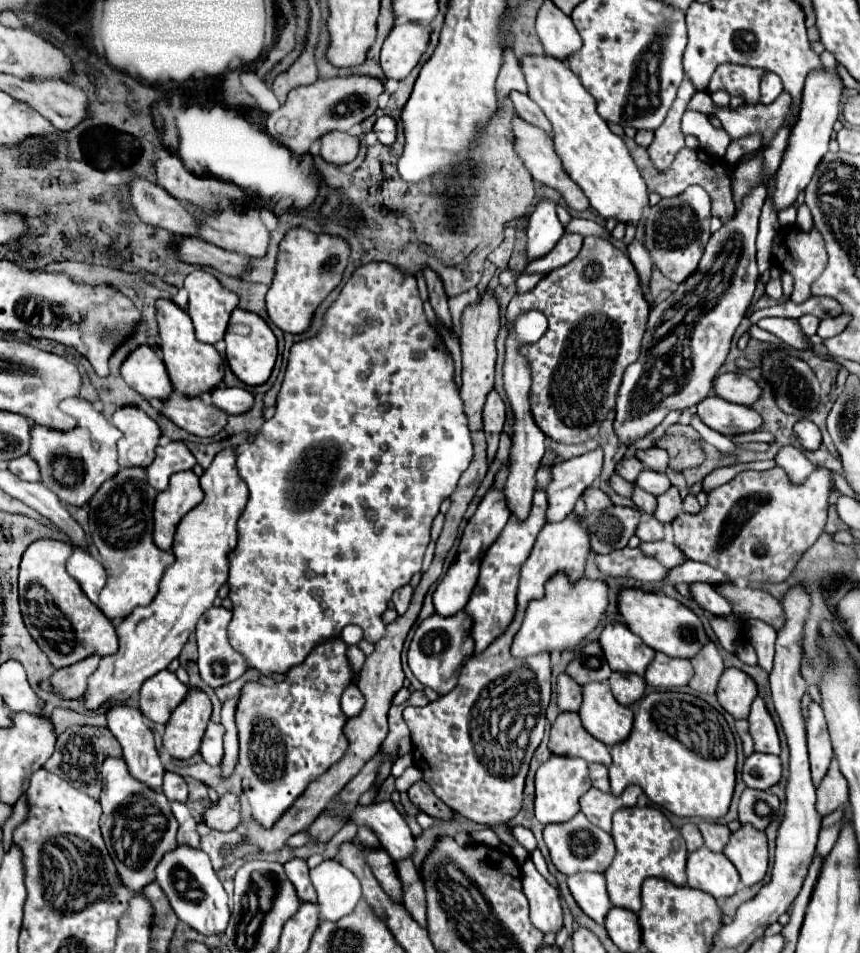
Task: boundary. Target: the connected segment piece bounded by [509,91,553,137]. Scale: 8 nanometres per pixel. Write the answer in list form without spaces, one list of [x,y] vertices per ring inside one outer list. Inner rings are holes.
[[[513,91],[509,97],[511,97],[511,101],[513,101],[517,113],[521,115],[521,119],[525,119],[525,121],[527,121],[529,125],[533,125],[533,127],[543,129],[547,135],[553,137],[551,123],[549,123],[549,119],[545,117],[545,113],[541,111],[541,107],[539,107],[535,101],[531,101],[527,95],[517,93],[517,91]]]

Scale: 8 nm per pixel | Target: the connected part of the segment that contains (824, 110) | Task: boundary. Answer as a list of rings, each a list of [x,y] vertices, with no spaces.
[[[825,51],[821,55],[823,61],[823,71],[813,71],[809,73],[805,87],[803,87],[803,103],[801,103],[801,115],[799,121],[793,127],[793,133],[789,137],[789,147],[783,155],[783,161],[777,169],[775,175],[775,191],[771,195],[771,207],[775,213],[781,213],[785,209],[789,209],[799,193],[807,187],[807,183],[811,181],[817,163],[823,159],[823,155],[829,151],[827,143],[831,139],[833,133],[833,125],[839,117],[839,97],[841,97],[841,89],[843,89],[843,81],[839,79],[835,65],[837,59],[833,57],[833,53]]]

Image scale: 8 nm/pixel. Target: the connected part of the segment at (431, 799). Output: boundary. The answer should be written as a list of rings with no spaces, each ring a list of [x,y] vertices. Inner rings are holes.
[[[421,781],[413,783],[409,787],[407,795],[409,795],[409,801],[419,811],[423,811],[423,813],[427,813],[427,815],[431,815],[435,819],[445,819],[445,821],[453,819],[451,817],[453,811],[445,803],[441,803],[441,799],[437,799],[437,795],[433,795],[433,791],[431,791],[431,787],[427,783],[421,783]]]

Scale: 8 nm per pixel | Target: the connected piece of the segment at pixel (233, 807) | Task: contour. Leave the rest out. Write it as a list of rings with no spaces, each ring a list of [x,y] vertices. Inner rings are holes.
[[[227,793],[217,805],[205,811],[205,825],[217,831],[233,831],[241,823],[241,803],[235,793]]]

